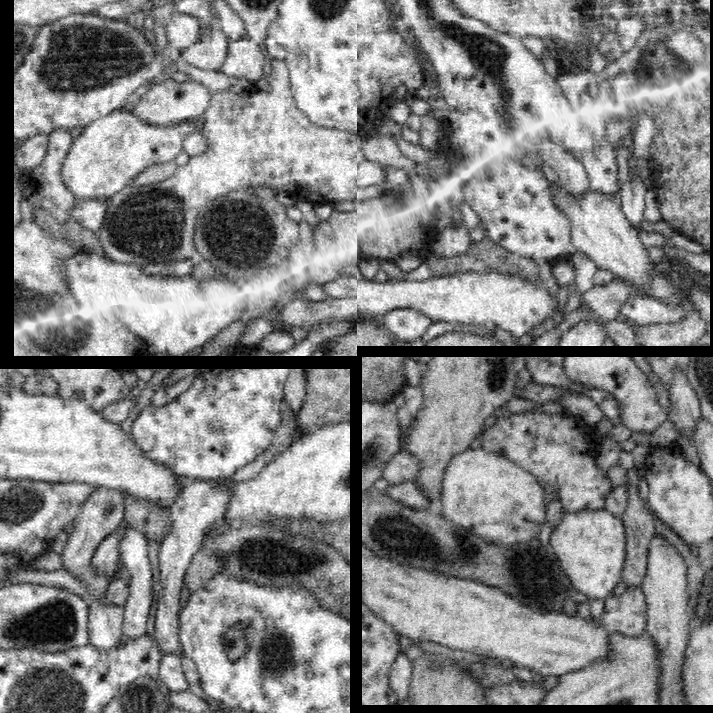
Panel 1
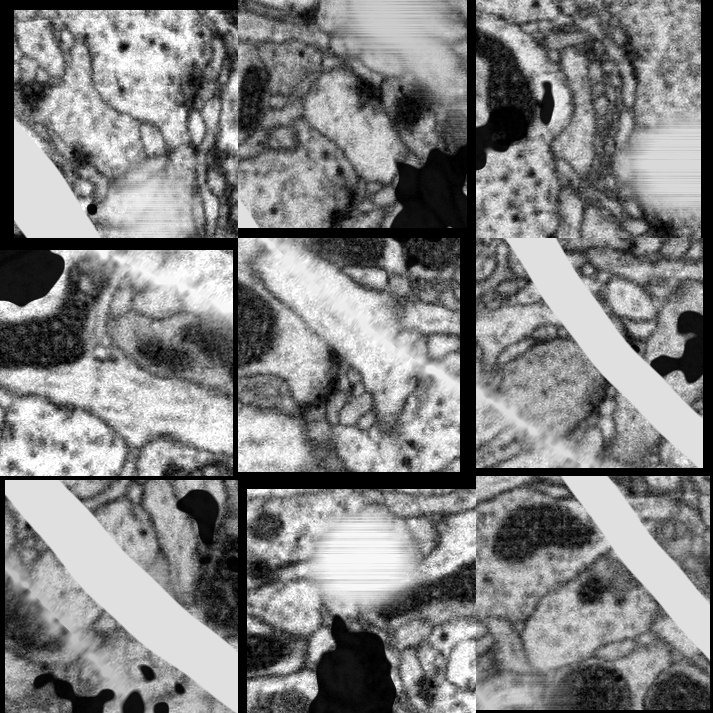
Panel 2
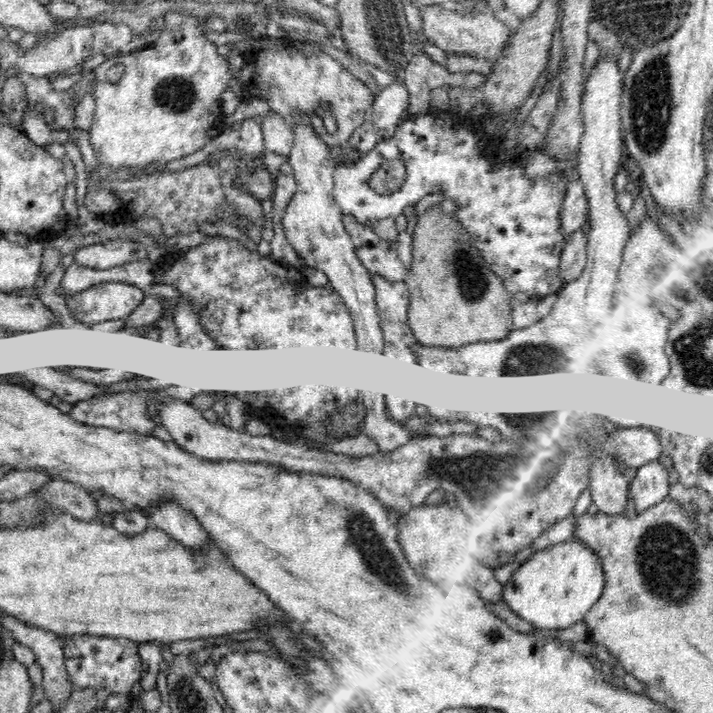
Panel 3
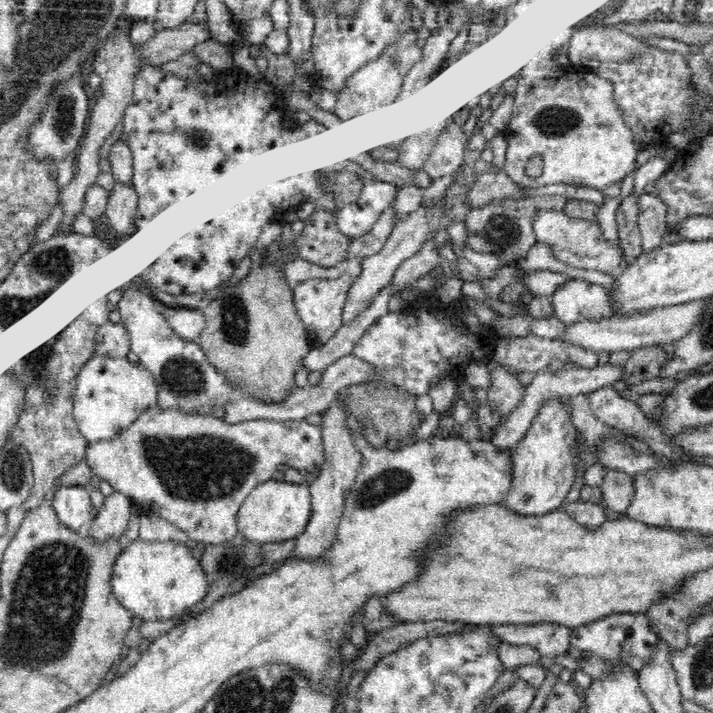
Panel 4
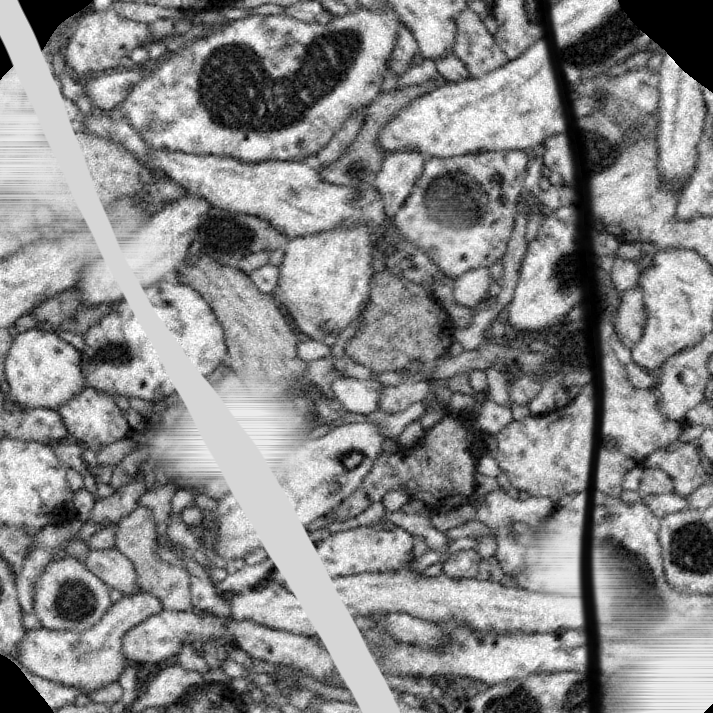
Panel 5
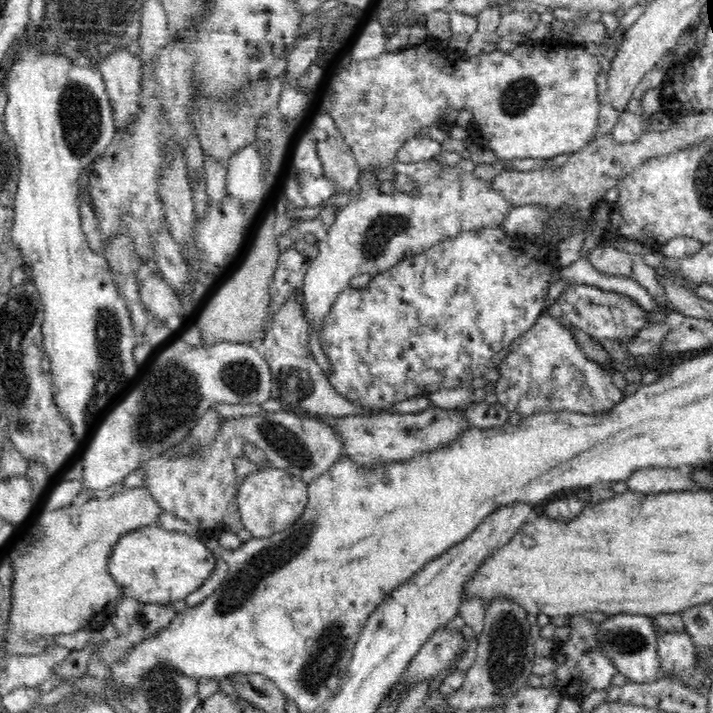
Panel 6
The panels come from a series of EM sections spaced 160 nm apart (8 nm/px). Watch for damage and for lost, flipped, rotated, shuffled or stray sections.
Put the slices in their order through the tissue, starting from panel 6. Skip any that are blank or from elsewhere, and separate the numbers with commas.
6, 3, 4, 2, 1, 5

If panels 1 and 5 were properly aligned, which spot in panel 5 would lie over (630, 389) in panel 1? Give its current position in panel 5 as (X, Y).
(129, 518)

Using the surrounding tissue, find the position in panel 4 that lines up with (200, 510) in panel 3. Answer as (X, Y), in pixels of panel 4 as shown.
(511, 499)

